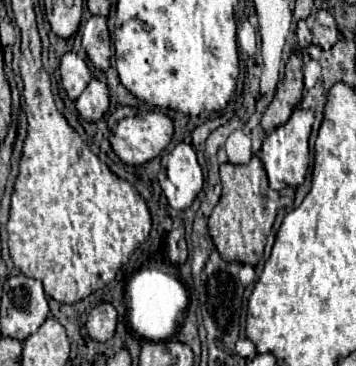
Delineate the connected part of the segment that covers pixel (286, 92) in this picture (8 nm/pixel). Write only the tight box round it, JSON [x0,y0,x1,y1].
[261,55,303,133]

